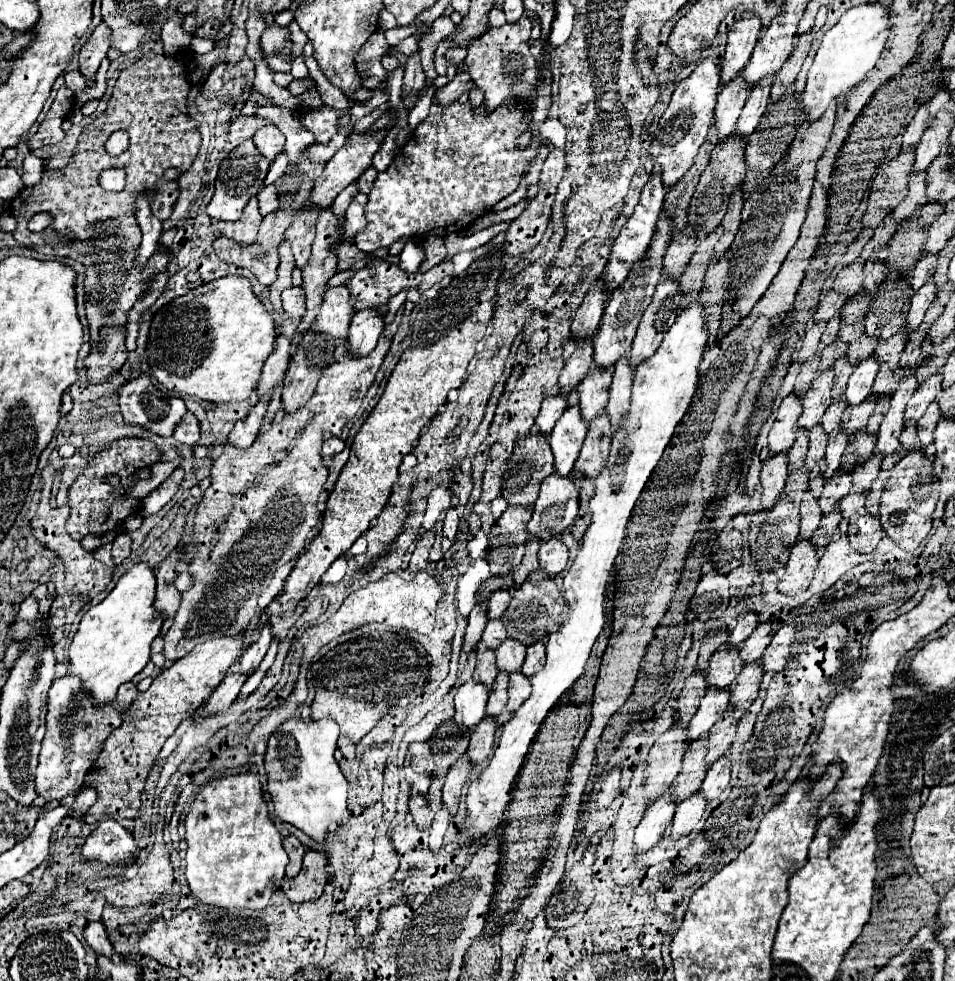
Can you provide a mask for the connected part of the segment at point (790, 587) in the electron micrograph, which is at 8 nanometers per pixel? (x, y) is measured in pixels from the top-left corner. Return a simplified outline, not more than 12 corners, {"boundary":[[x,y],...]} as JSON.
{"boundary":[[811,540],[791,548],[780,592],[795,596],[813,580],[819,556]]}

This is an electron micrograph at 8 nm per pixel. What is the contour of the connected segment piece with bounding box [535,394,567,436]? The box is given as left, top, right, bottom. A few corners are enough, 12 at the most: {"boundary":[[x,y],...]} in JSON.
{"boundary":[[563,396],[543,400],[535,430],[549,436],[567,408]]}

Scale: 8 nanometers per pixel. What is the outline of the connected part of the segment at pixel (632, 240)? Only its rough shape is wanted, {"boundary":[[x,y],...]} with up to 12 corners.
{"boundary":[[659,172],[613,244],[603,280],[615,290],[645,256],[665,196]]}

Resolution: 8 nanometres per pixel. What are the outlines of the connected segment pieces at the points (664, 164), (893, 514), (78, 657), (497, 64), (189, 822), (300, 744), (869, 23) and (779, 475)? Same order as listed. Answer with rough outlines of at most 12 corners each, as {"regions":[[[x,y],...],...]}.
{"regions":[[[719,64],[677,84],[649,154],[667,188],[691,168],[711,126]],[[907,452],[885,482],[879,520],[913,552],[939,498],[933,462]],[[149,564],[85,612],[69,650],[95,704],[151,660]],[[533,22],[491,28],[465,64],[487,110],[535,96]],[[257,774],[203,786],[185,878],[223,910],[263,910],[289,856]],[[333,720],[267,742],[275,814],[317,842],[349,818]],[[889,8],[845,12],[825,32],[803,92],[819,118],[879,60]],[[787,452],[761,470],[761,502],[771,510],[789,476]]]}

